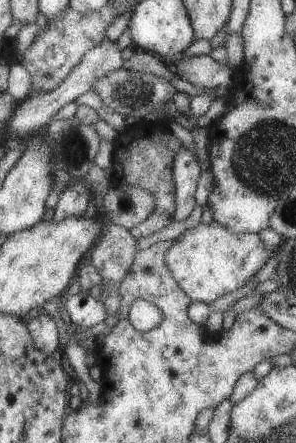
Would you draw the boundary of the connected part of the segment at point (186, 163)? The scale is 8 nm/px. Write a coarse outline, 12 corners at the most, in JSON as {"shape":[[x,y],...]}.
{"shape":[[183,146],[176,155],[176,227],[193,213],[199,159]]}

